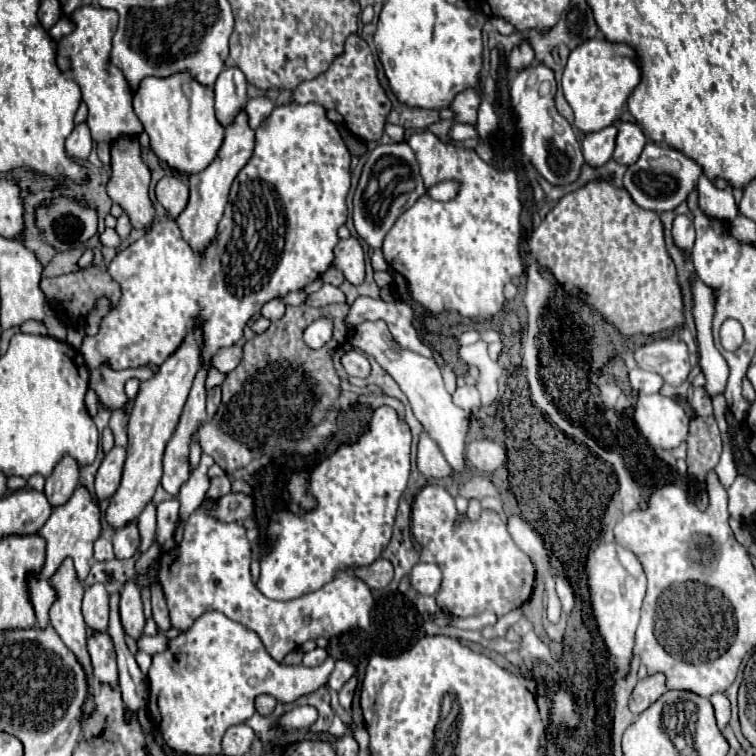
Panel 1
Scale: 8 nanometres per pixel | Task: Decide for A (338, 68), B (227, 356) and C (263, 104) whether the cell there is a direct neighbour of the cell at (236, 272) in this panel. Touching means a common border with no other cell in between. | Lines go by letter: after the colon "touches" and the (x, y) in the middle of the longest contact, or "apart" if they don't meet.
A: touches (311, 102)
B: touches (217, 355)
C: touches (265, 119)

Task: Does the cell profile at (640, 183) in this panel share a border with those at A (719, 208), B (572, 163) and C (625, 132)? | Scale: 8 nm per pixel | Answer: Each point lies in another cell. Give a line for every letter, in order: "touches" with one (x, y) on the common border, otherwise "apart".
A: touches (697, 181)
B: apart
C: touches (640, 154)

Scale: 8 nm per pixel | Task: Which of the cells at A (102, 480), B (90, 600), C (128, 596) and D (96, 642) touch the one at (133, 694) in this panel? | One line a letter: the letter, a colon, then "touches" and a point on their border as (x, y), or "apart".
A: apart
B: touches (109, 609)
C: touches (119, 612)
D: touches (116, 655)

